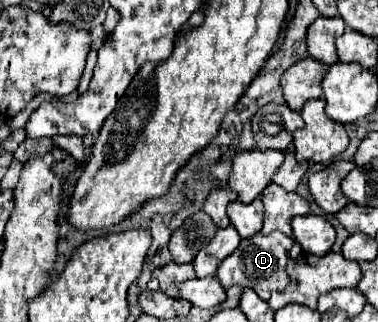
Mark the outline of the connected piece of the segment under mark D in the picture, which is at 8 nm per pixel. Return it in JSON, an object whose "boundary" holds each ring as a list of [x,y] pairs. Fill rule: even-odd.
{"boundary":[[[273,232],[269,236],[265,234],[255,234],[251,238],[241,240],[241,244],[237,246],[237,250],[227,256],[219,268],[217,268],[217,278],[221,282],[223,288],[229,288],[233,284],[243,286],[243,288],[253,288],[259,298],[269,300],[271,292],[283,292],[289,276],[287,276],[287,260],[289,260],[289,250],[293,246],[293,238],[281,234],[281,232]]]}

